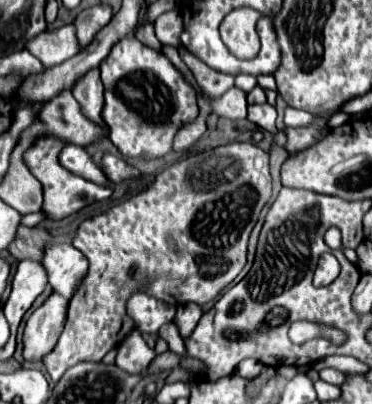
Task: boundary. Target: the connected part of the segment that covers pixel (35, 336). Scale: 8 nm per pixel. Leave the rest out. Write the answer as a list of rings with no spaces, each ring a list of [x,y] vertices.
[[[53,292],[43,306],[39,306],[27,320],[25,338],[23,338],[23,356],[25,360],[41,360],[55,340],[59,332],[63,332],[67,318],[67,300],[59,292]]]

